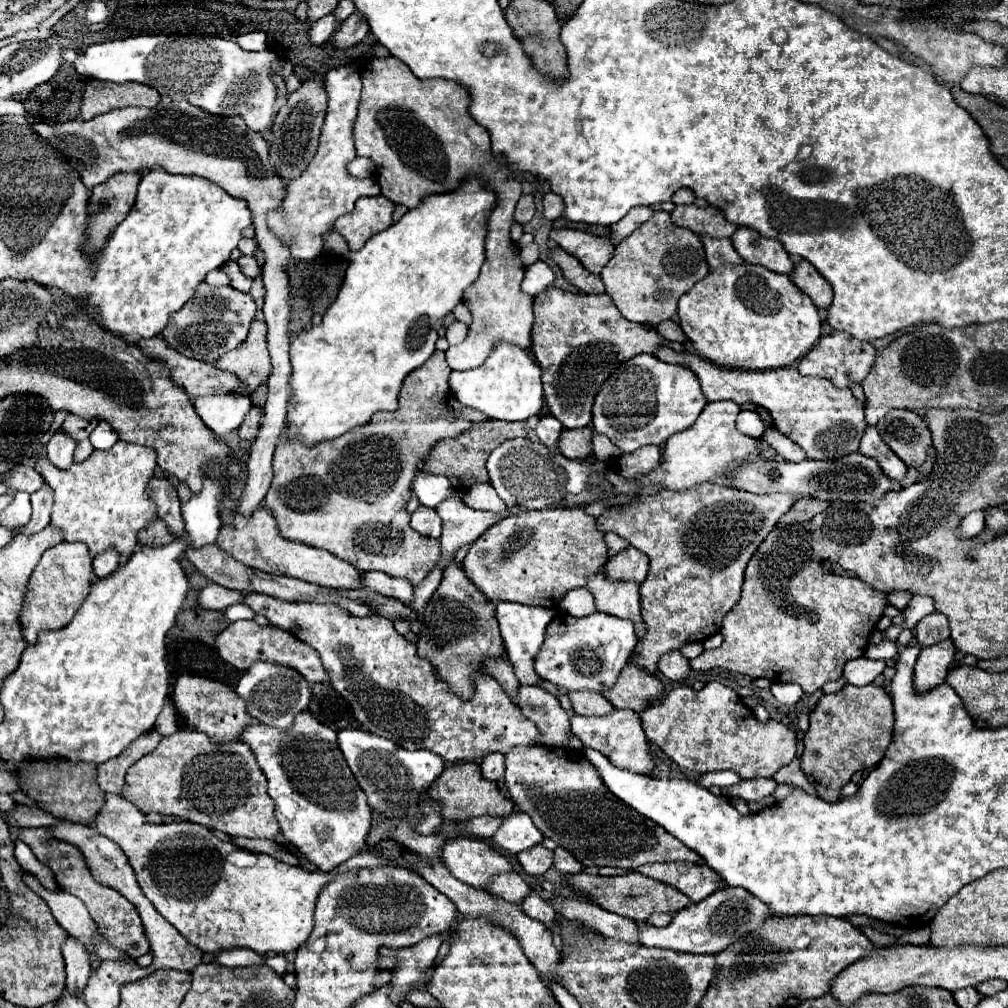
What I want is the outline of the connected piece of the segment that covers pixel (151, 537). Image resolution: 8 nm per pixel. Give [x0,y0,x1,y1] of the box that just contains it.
[138,518,172,544]

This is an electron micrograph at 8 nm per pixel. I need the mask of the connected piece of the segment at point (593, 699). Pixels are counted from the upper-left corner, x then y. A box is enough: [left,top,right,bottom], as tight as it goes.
[566,692,614,716]

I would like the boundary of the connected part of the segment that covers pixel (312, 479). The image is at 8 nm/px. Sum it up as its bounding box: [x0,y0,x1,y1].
[264,352,488,586]

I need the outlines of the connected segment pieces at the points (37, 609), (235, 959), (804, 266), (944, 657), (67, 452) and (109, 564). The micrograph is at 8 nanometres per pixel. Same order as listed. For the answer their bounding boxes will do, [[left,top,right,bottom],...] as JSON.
[[20,542,94,644],[216,948,264,968],[792,260,834,310],[914,640,956,694],[48,430,76,468],[94,548,122,578]]

